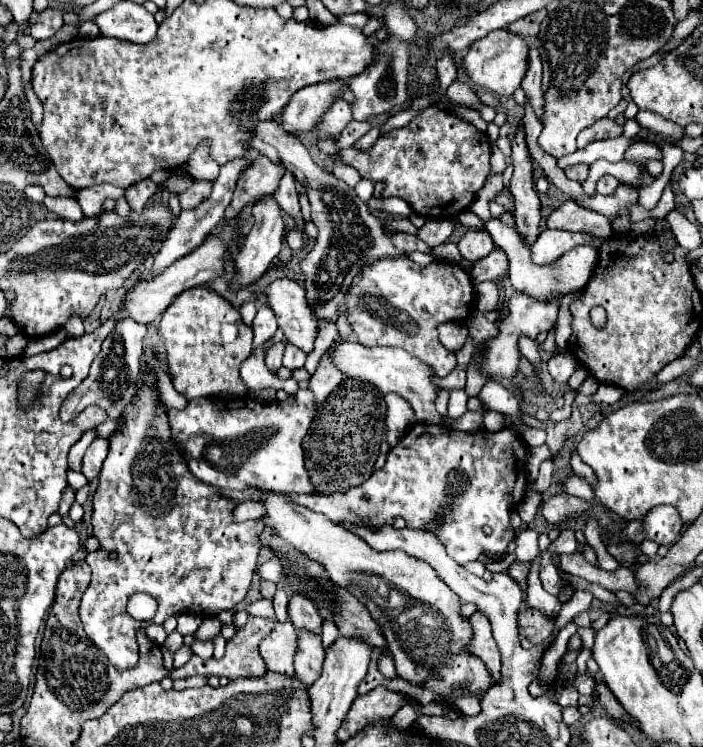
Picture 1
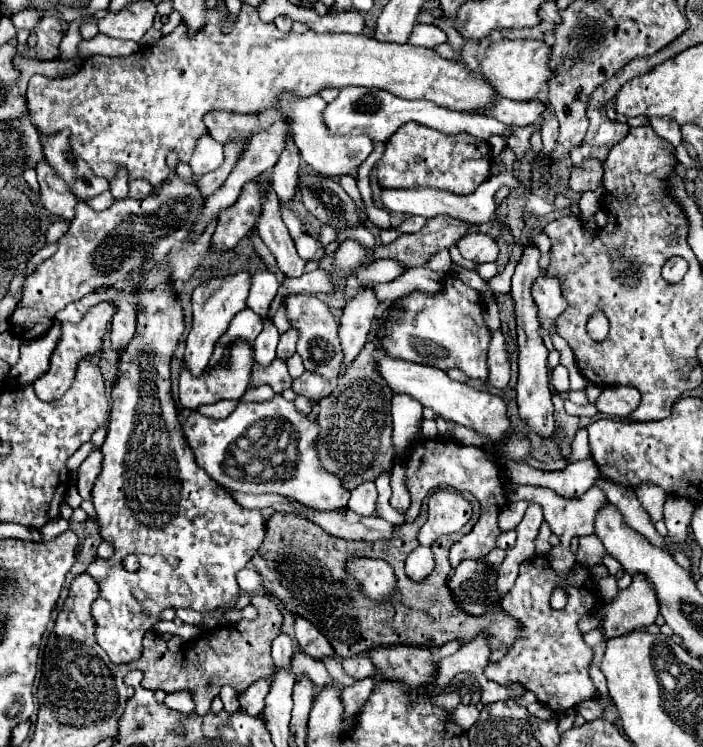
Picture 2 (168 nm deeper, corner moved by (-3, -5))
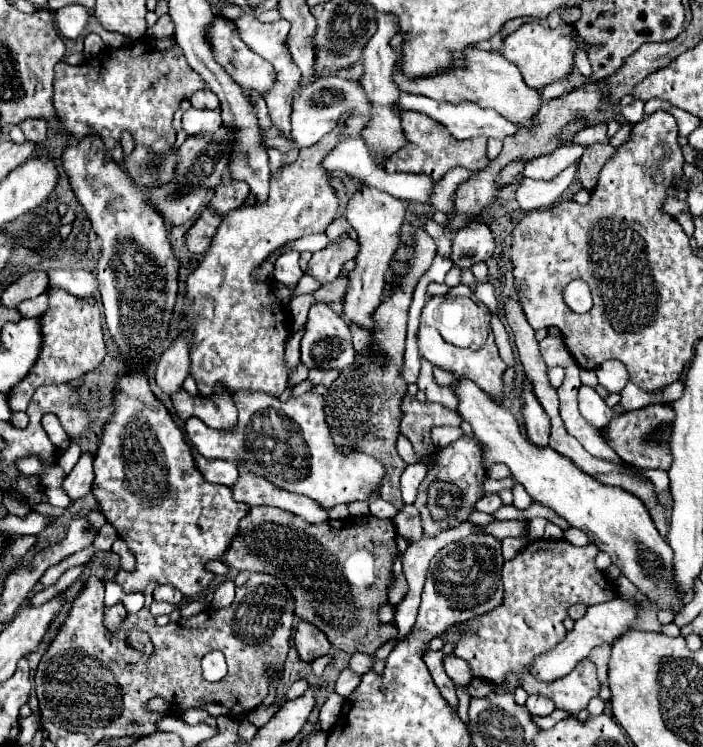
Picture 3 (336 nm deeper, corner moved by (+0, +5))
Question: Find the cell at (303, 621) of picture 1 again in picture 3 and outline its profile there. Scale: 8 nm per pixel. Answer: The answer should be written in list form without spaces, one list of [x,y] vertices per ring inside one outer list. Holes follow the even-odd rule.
[[[304,620],[298,622],[298,626],[296,626],[294,646],[298,650],[298,656],[304,662],[312,662],[314,658],[328,654],[328,650],[330,650],[328,638],[324,638],[324,634],[320,634],[320,630],[316,630],[316,626],[312,626]]]

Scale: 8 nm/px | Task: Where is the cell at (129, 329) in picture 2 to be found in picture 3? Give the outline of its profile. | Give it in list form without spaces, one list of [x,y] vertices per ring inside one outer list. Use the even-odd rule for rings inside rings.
[[[48,270],[48,280],[74,296],[94,296],[98,292],[96,274],[88,270]]]

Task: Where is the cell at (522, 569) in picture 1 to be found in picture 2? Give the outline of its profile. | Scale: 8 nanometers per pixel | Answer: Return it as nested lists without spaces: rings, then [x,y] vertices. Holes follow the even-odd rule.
[[[535,556],[523,562],[513,588],[501,600],[503,612],[511,614],[523,624],[523,636],[513,644],[507,656],[503,656],[497,664],[489,664],[489,668],[485,668],[485,676],[499,684],[523,684],[525,690],[535,692],[537,700],[555,712],[573,710],[579,702],[595,698],[597,690],[589,678],[593,650],[585,646],[577,622],[583,614],[593,610],[597,600],[599,598],[595,594],[591,572],[585,566],[575,566],[569,578],[563,582],[555,576],[547,558]],[[559,584],[567,588],[569,604],[563,610],[553,610],[549,606],[549,596]]]

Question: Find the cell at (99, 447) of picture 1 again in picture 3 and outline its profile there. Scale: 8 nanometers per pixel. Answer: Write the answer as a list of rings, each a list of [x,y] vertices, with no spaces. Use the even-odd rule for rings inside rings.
[[[82,454],[78,464],[72,468],[72,472],[66,476],[62,482],[64,492],[70,498],[82,498],[92,490],[92,480],[94,480],[94,470],[92,470],[92,456]]]

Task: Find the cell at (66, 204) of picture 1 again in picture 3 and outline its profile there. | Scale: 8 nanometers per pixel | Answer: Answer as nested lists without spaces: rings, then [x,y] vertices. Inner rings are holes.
[[[26,118],[20,122],[20,128],[24,130],[26,138],[36,144],[46,140],[46,120],[42,120],[42,118]]]

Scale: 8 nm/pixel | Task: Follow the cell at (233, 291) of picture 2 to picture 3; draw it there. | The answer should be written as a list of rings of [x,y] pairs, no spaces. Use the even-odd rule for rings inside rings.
[[[182,334],[172,342],[172,346],[162,354],[158,368],[156,368],[156,384],[162,388],[166,396],[172,396],[174,392],[182,390],[182,384],[188,376],[190,366],[190,334]]]

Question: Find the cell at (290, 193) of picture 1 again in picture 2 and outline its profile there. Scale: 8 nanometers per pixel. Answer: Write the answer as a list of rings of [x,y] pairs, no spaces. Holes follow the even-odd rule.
[[[287,140],[287,146],[279,162],[271,170],[271,188],[281,204],[287,204],[295,196],[297,174],[299,174],[299,150],[293,140]]]

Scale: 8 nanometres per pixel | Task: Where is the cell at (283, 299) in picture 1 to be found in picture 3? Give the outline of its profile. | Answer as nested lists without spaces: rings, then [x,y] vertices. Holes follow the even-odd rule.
[[[324,302],[312,306],[306,322],[306,334],[302,338],[302,362],[308,368],[330,370],[330,368],[346,368],[354,362],[354,348],[348,324]]]

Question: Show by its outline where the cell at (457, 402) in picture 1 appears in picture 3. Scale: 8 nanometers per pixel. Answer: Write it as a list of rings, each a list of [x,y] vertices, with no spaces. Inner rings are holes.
[[[436,426],[432,430],[432,442],[436,448],[444,448],[450,442],[458,440],[462,436],[462,428],[460,426]]]

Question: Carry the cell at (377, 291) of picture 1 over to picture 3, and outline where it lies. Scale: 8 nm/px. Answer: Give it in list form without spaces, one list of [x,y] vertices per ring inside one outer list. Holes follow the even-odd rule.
[[[460,284],[451,288],[450,292],[445,296],[432,296],[432,302],[426,302],[424,310],[422,310],[422,320],[420,320],[420,332],[418,332],[418,348],[420,354],[430,360],[434,366],[444,368],[448,372],[454,374],[456,382],[460,380],[472,380],[482,392],[486,392],[492,400],[502,402],[502,374],[506,370],[506,364],[502,362],[498,348],[494,344],[494,336],[490,334],[490,340],[486,342],[484,348],[480,350],[460,350],[458,346],[448,346],[448,342],[444,342],[441,336],[446,338],[446,300],[450,298],[458,298],[458,296],[472,296],[472,291],[467,285]],[[436,321],[437,329],[436,330]],[[438,331],[440,334],[438,334]]]

